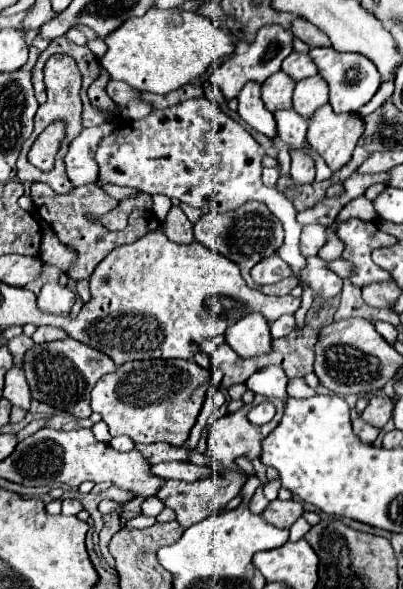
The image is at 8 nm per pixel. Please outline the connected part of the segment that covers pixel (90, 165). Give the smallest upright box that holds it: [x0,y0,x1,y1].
[64,122,116,188]

